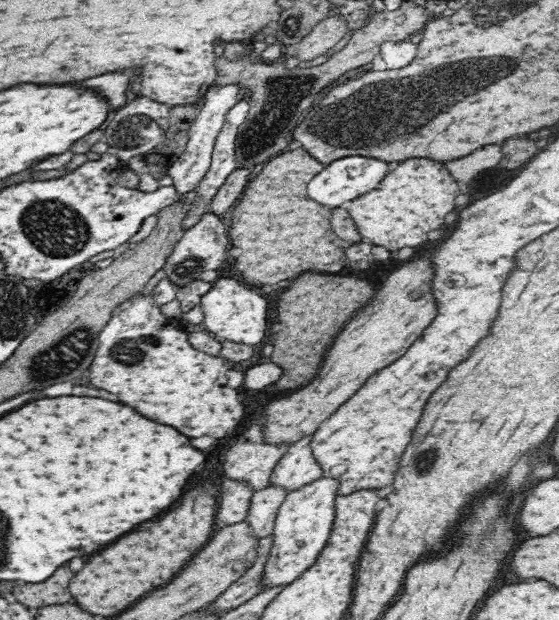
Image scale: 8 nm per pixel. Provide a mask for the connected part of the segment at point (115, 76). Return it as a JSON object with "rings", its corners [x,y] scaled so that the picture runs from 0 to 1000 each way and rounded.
{"rings":[[[199,118],[199,121],[177,121],[166,127],[156,127],[145,134],[145,140],[159,147],[177,147],[195,168],[195,182],[218,174],[227,165],[227,124],[220,118]]]}

